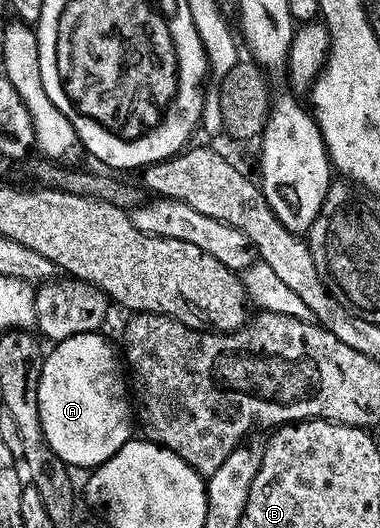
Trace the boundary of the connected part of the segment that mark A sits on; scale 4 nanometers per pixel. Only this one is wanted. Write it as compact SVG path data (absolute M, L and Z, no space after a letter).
M105 334L77 335L57 344L54 352L46 355L46 364L40 377L40 421L44 437L52 445L52 453L71 469L97 469L120 453L136 431L136 411L132 406L132 391L124 374L124 363L105 339Z

